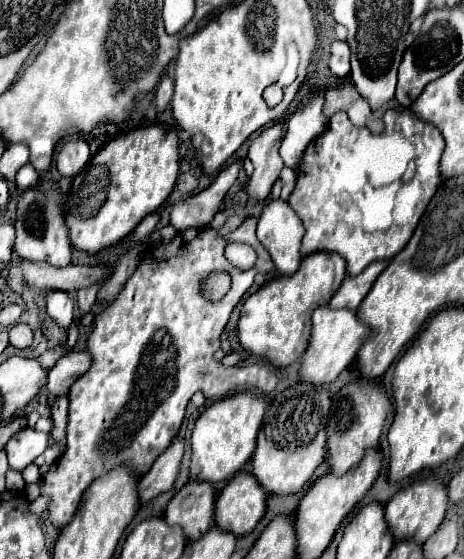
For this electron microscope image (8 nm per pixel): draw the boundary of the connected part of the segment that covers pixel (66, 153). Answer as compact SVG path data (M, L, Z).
M72 139L62 143L58 157L56 157L56 169L62 177L74 177L90 159L90 149L84 139Z

